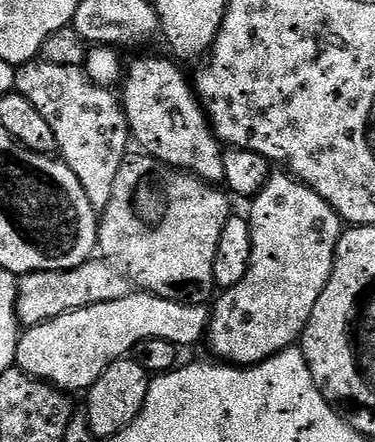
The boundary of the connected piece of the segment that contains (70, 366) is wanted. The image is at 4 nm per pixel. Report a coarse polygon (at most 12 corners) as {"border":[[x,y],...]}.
{"border":[[134,290],[29,325],[17,367],[82,394],[144,338],[179,346],[206,304]]}

